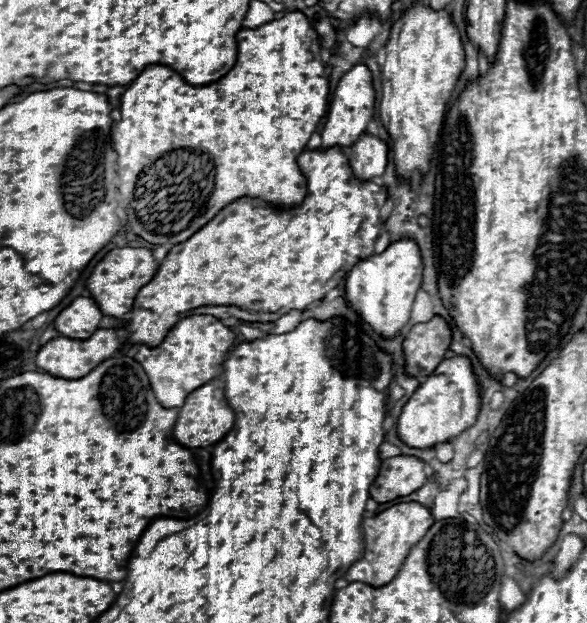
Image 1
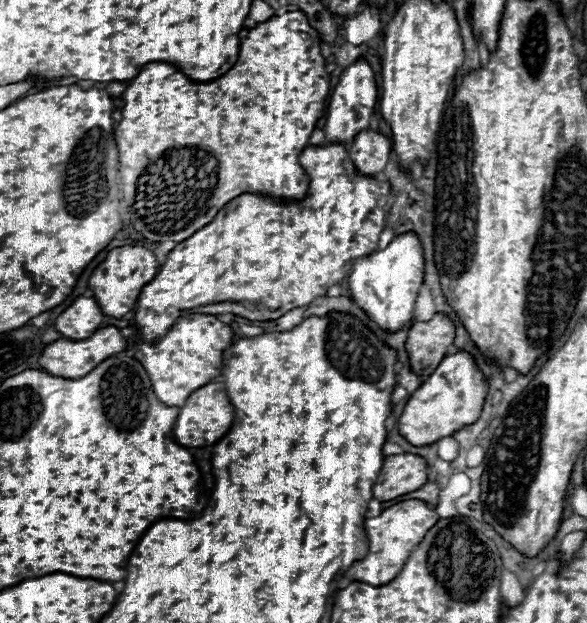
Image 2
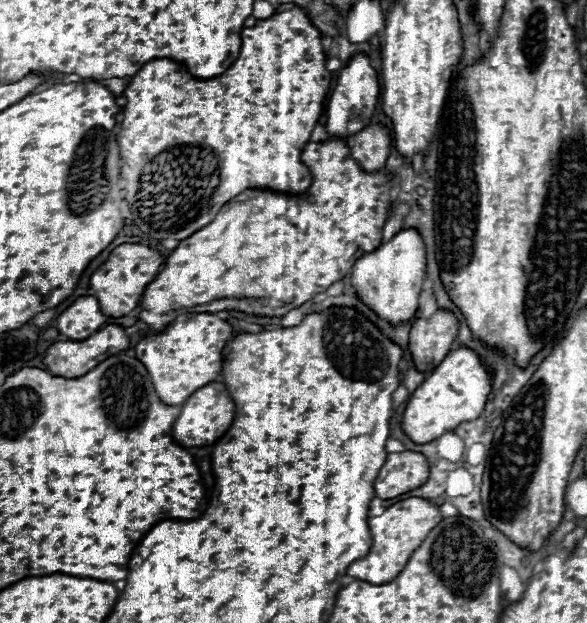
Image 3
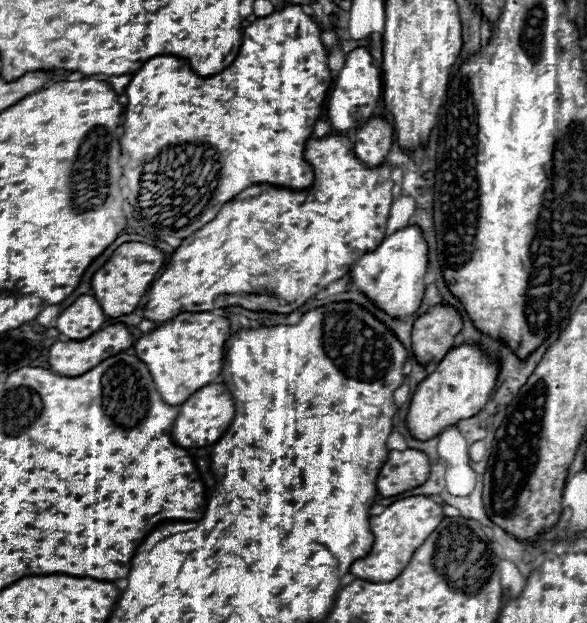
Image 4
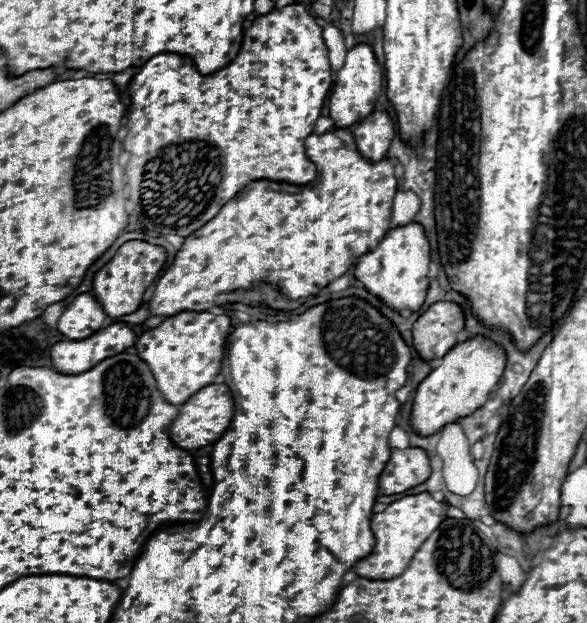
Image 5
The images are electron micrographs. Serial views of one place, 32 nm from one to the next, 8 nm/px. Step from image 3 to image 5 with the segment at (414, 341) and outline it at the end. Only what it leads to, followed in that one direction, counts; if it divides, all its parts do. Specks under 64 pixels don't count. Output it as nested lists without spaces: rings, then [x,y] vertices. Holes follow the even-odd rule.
[[[434,302],[416,322],[412,330],[414,348],[424,360],[442,358],[464,328],[464,310],[456,302]],[[436,356],[436,358],[432,358]]]

